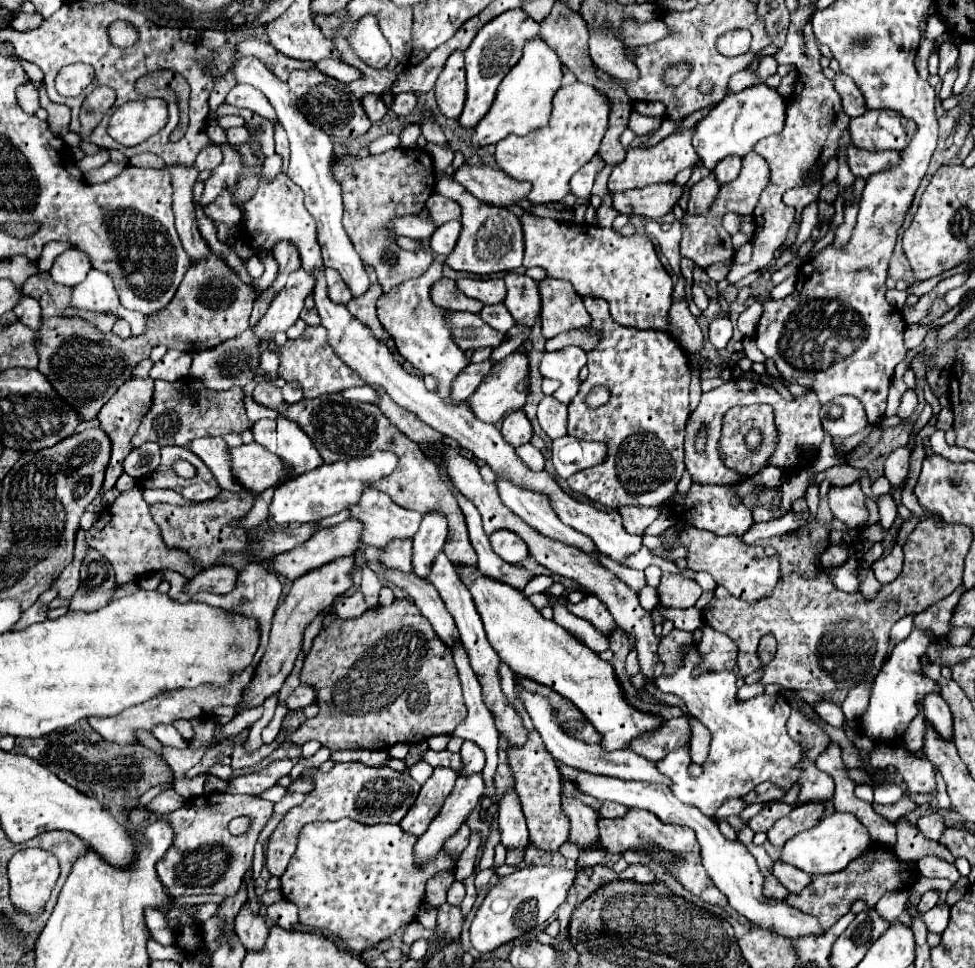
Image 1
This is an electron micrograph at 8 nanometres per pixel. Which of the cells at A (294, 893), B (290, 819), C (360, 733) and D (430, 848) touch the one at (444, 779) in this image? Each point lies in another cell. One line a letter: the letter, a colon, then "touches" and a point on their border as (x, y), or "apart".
A: touches (407, 831)
B: touches (411, 805)
C: apart
D: touches (441, 807)

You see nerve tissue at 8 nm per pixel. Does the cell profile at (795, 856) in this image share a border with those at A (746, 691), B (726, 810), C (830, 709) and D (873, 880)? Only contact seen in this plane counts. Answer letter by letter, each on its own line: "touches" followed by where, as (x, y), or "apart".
A: apart
B: apart
C: apart
D: touches (846, 866)

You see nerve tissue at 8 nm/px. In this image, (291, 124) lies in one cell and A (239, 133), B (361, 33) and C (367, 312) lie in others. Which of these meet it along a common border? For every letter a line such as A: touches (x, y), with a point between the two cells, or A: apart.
A: apart
B: apart
C: touches (363, 293)

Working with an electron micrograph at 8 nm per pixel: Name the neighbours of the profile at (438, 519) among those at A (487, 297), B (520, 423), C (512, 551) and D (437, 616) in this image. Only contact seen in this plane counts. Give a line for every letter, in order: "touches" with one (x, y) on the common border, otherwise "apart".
A: apart
B: apart
C: apart
D: touches (419, 576)

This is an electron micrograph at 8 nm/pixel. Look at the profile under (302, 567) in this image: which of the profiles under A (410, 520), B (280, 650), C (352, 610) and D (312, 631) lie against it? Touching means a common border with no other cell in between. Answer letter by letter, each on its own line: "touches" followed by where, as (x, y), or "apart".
A: touches (363, 526)
B: touches (323, 565)
C: apart
D: apart

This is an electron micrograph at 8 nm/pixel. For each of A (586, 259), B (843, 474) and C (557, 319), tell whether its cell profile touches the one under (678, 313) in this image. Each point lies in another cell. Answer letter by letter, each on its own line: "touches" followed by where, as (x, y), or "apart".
A: touches (667, 317)
B: apart
C: apart

